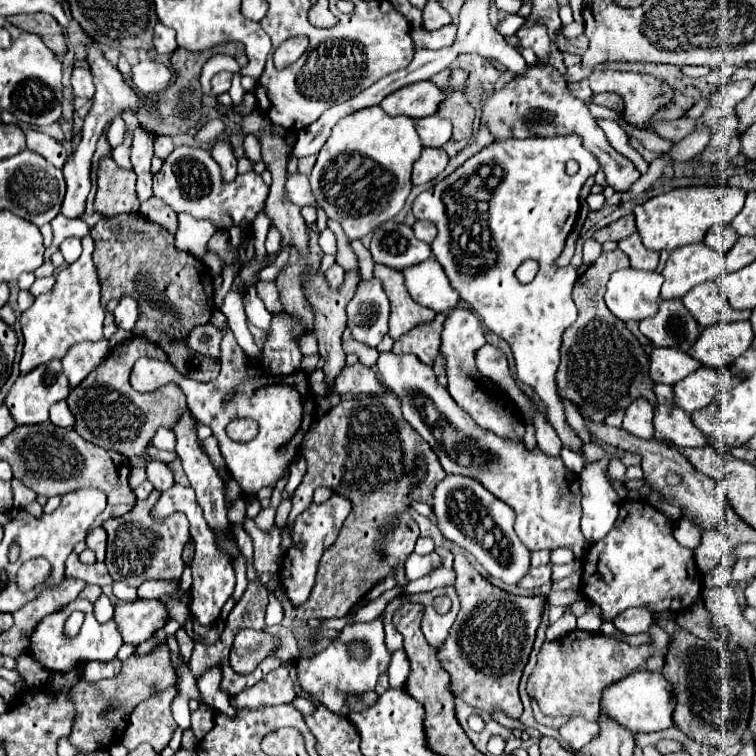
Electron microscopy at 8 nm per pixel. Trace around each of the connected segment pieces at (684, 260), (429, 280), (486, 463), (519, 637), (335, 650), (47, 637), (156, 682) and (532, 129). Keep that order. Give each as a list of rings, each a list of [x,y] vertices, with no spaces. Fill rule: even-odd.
[[[704,243],[678,247],[670,253],[662,271],[662,299],[682,299],[692,287],[704,281],[714,281],[726,273],[724,259]]]
[[[430,257],[428,261],[422,261],[420,265],[408,267],[404,271],[406,287],[414,301],[418,301],[424,307],[440,311],[450,311],[458,305],[460,295],[456,289],[452,289],[444,269],[440,269],[440,263]]]
[[[384,351],[376,367],[386,387],[400,399],[404,419],[440,457],[442,469],[448,475],[466,475],[480,481],[492,495],[516,511],[516,535],[530,551],[570,547],[576,559],[584,559],[590,545],[580,531],[580,481],[566,469],[560,457],[546,455],[538,445],[526,449],[524,441],[504,441],[504,437],[480,429],[472,417],[452,401],[446,387],[436,381],[432,365],[424,365],[418,357],[412,357],[412,353],[398,355]],[[430,411],[436,411],[436,417],[430,415]]]
[[[462,553],[454,557],[454,571],[460,613],[452,625],[448,641],[438,647],[438,661],[450,673],[452,691],[456,691],[464,703],[486,713],[500,709],[510,719],[518,719],[522,715],[518,683],[524,665],[528,663],[536,629],[546,611],[546,597],[518,597],[494,587]]]
[[[376,617],[366,623],[348,623],[338,639],[334,639],[324,651],[316,653],[314,657],[298,657],[293,661],[297,669],[298,681],[304,692],[315,697],[320,703],[324,703],[330,711],[336,711],[340,715],[348,715],[348,705],[346,705],[346,695],[358,695],[364,691],[372,691],[376,687],[378,675],[388,669],[390,663],[390,653],[384,647],[384,627],[382,627],[382,617]],[[352,639],[362,639],[368,641],[370,645],[370,657],[366,661],[354,661],[346,653],[346,643]]]
[[[76,599],[76,601],[68,603],[66,607],[62,607],[58,613],[46,615],[40,621],[40,629],[32,633],[30,651],[38,657],[38,661],[52,663],[52,671],[62,673],[62,671],[72,671],[80,661],[92,661],[92,659],[112,661],[116,657],[118,649],[122,647],[122,643],[124,641],[120,641],[120,631],[116,629],[116,621],[110,619],[108,623],[98,623],[98,619],[92,613],[92,603],[88,599]],[[72,611],[84,611],[86,613],[84,625],[80,627],[76,637],[68,637],[64,633],[64,623]]]
[[[166,643],[160,645],[162,645],[160,649],[152,649],[146,655],[130,655],[130,659],[122,663],[122,671],[112,679],[102,679],[98,683],[78,681],[72,687],[72,699],[76,701],[76,719],[68,741],[80,753],[92,753],[94,749],[108,749],[112,741],[120,741],[132,709],[140,701],[144,701],[144,697],[150,697],[153,690],[162,691],[175,684],[175,672],[170,665],[170,649]],[[110,707],[112,713],[108,717],[102,717],[102,711]]]
[[[528,65],[526,73],[520,77],[514,77],[498,91],[488,91],[482,97],[482,125],[488,127],[488,131],[494,135],[496,141],[506,139],[526,139],[526,137],[566,137],[566,135],[580,135],[582,145],[590,149],[590,153],[600,161],[600,167],[606,173],[608,185],[612,185],[616,191],[628,189],[638,177],[638,169],[630,159],[614,151],[604,135],[604,131],[598,127],[596,119],[590,115],[584,101],[576,99],[570,89],[564,75],[548,65]]]

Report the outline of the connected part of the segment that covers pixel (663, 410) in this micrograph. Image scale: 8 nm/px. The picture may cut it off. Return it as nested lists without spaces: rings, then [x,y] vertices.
[[[658,383],[654,387],[658,407],[654,411],[654,437],[676,447],[706,447],[708,435],[694,429],[692,417],[674,405],[672,385]]]

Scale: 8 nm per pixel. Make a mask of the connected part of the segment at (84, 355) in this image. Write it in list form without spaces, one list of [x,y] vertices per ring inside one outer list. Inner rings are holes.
[[[108,339],[100,341],[80,341],[60,359],[64,375],[70,381],[70,387],[76,387],[106,355],[108,355]]]

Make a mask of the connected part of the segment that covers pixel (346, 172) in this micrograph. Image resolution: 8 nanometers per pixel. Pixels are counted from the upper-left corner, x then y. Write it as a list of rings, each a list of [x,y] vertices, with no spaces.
[[[378,105],[362,109],[334,125],[310,173],[312,193],[326,215],[342,225],[348,241],[362,239],[402,211],[412,189],[412,165],[420,151],[422,141],[414,129],[414,119],[390,117]]]

